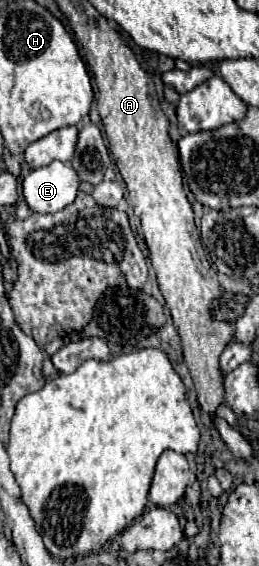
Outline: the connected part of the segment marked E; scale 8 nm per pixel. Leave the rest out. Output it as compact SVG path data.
M51 162L23 178L23 198L37 214L55 214L75 200L79 178L69 162Z

